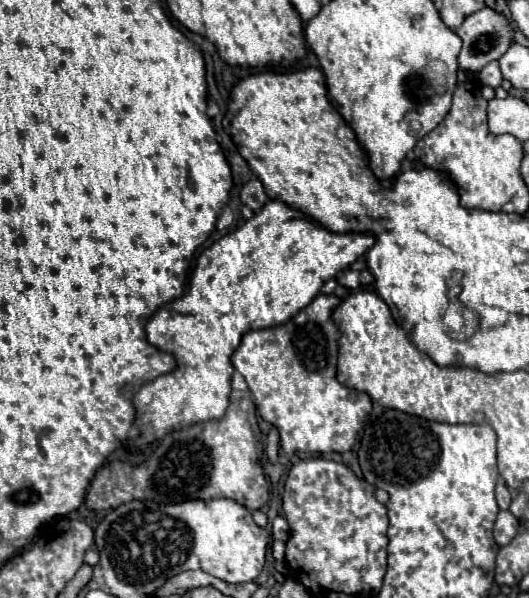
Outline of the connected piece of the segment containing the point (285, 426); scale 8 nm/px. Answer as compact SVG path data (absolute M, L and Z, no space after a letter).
M318 294L286 324L246 332L232 354L232 366L244 376L260 418L278 430L280 448L286 454L344 454L352 450L366 416L372 412L368 394L350 390L336 380L340 332L330 314L338 304L340 298Z

